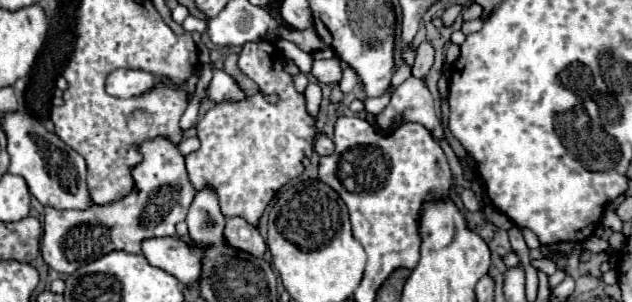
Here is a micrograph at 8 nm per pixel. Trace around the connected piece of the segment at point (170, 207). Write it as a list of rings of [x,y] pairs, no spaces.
[[[155,138],[141,144],[143,162],[133,168],[135,188],[129,196],[111,202],[111,204],[93,204],[87,210],[55,210],[51,206],[45,206],[45,220],[43,220],[43,238],[41,238],[41,254],[43,260],[57,272],[73,274],[79,266],[85,266],[113,250],[125,250],[129,254],[141,254],[141,242],[155,236],[173,236],[175,224],[185,220],[187,210],[193,202],[195,190],[189,186],[187,170],[185,170],[185,158],[181,156],[179,148],[173,146],[167,138]]]

